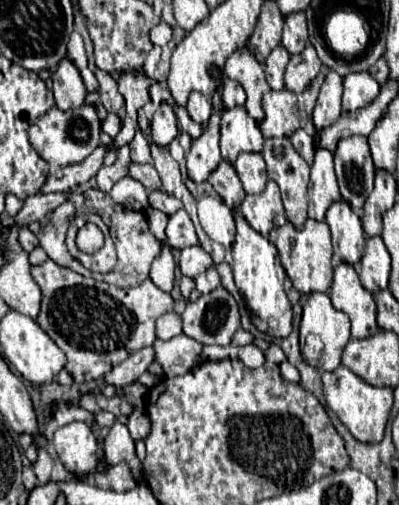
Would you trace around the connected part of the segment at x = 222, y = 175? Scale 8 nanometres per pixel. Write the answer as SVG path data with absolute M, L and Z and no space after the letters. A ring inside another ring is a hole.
M223 160L215 172L211 172L209 176L209 182L213 184L215 192L223 198L223 202L229 206L229 208L237 208L241 204L241 200L245 198L245 190L241 186L241 180L233 168L231 162Z

